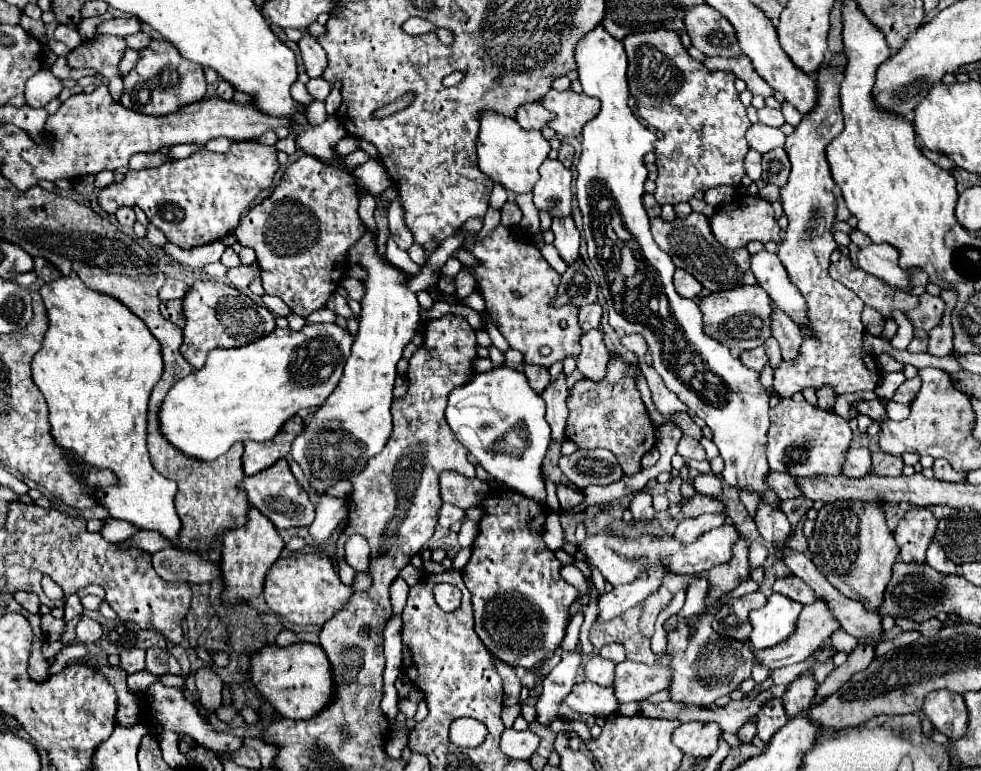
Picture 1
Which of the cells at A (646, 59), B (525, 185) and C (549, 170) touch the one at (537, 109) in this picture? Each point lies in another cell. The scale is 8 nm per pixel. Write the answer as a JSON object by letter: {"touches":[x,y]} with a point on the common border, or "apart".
{"A":"apart","B":{"touches":[523,128]},"C":"apart"}

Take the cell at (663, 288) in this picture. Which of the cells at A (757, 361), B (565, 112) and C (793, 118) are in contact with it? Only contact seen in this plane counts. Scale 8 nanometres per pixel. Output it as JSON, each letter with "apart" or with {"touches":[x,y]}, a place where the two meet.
{"A":{"touches":[746,365]},"B":{"touches":[597,112]},"C":"apart"}

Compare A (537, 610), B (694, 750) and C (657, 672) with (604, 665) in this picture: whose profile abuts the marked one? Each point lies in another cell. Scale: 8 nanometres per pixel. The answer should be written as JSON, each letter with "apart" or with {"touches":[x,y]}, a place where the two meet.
{"A":"apart","B":"apart","C":{"touches":[614,675]}}

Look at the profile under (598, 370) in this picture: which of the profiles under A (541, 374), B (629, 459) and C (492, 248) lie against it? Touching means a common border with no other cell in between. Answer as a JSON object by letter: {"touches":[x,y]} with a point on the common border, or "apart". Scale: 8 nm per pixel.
{"A":"apart","B":{"touches":[604,373]},"C":{"touches":[580,345]}}

